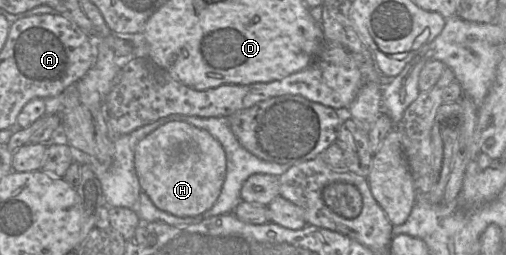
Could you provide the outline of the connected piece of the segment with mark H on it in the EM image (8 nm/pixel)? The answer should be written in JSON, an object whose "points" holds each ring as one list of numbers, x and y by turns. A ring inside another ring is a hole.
{"points":[[185,121,165,123,135,149,135,169,142,188,157,208,177,217,194,217,213,207,226,177,224,148,208,131]]}

